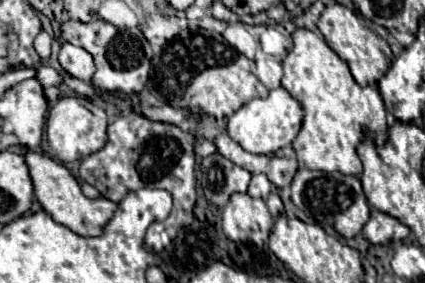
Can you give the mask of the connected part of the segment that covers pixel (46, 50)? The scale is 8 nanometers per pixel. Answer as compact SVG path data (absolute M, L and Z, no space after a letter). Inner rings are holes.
M40 31L38 37L34 39L34 49L40 55L40 59L44 61L50 57L50 43L52 43L52 37L46 31Z

